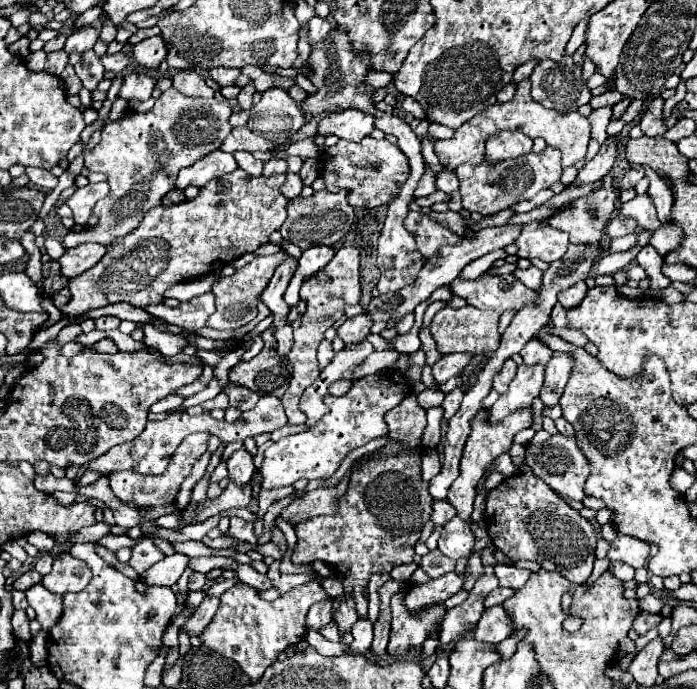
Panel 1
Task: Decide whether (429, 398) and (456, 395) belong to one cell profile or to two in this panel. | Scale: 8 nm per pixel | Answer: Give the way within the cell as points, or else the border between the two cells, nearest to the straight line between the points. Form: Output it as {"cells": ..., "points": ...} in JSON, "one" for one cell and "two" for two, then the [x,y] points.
{"cells":"two","points":[[441,407],[445,395]]}

